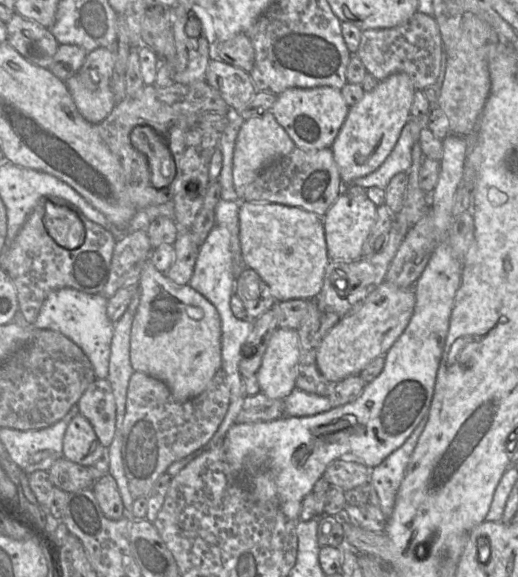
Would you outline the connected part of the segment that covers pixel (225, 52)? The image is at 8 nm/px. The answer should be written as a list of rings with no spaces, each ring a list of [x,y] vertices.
[[[239,33],[232,38],[209,45],[211,59],[219,59],[234,67],[249,73],[254,65],[255,51],[245,33]]]

